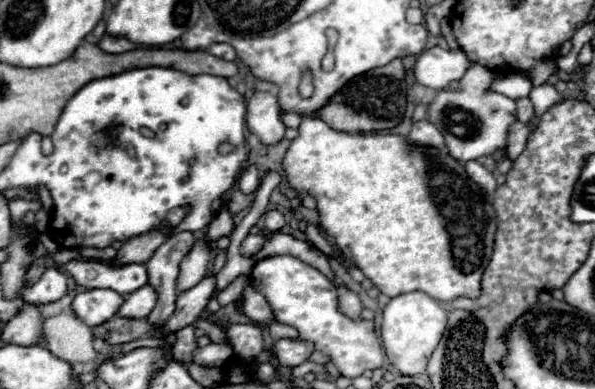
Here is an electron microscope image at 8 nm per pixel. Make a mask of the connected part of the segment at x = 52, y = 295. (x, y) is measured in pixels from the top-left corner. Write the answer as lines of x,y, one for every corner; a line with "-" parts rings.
47,266
43,276
35,282
23,284
23,298
31,304
47,304
59,300
67,292
67,276
61,274
55,266

